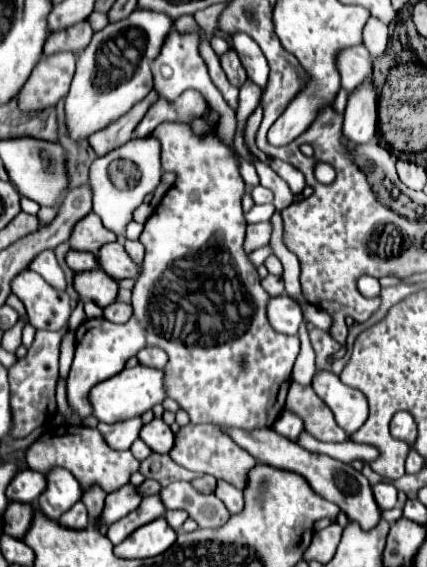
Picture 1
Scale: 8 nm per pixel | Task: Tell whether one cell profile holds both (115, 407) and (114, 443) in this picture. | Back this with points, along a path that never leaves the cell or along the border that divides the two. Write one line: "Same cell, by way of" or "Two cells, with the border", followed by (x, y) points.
Two cells, with the border (99, 422), (113, 424), (119, 423), (119, 421), (126, 421), (127, 419), (134, 419), (135, 417), (140, 417)

